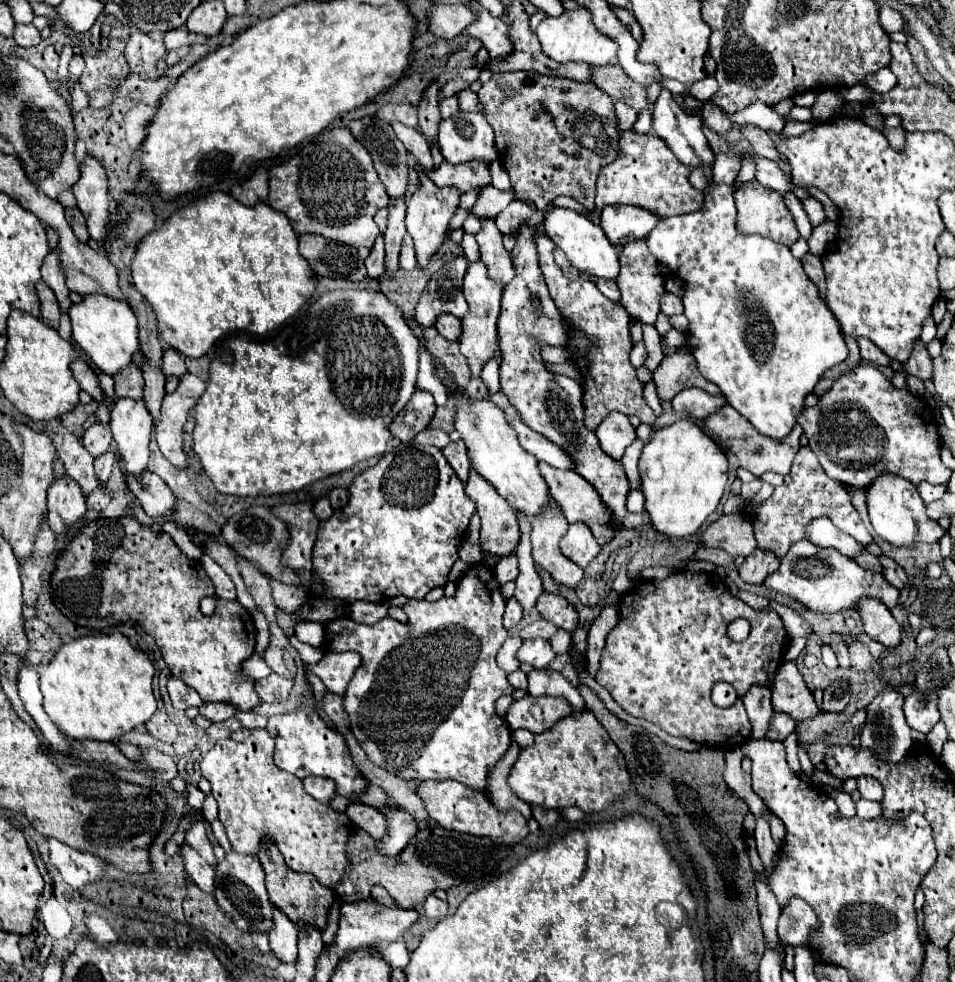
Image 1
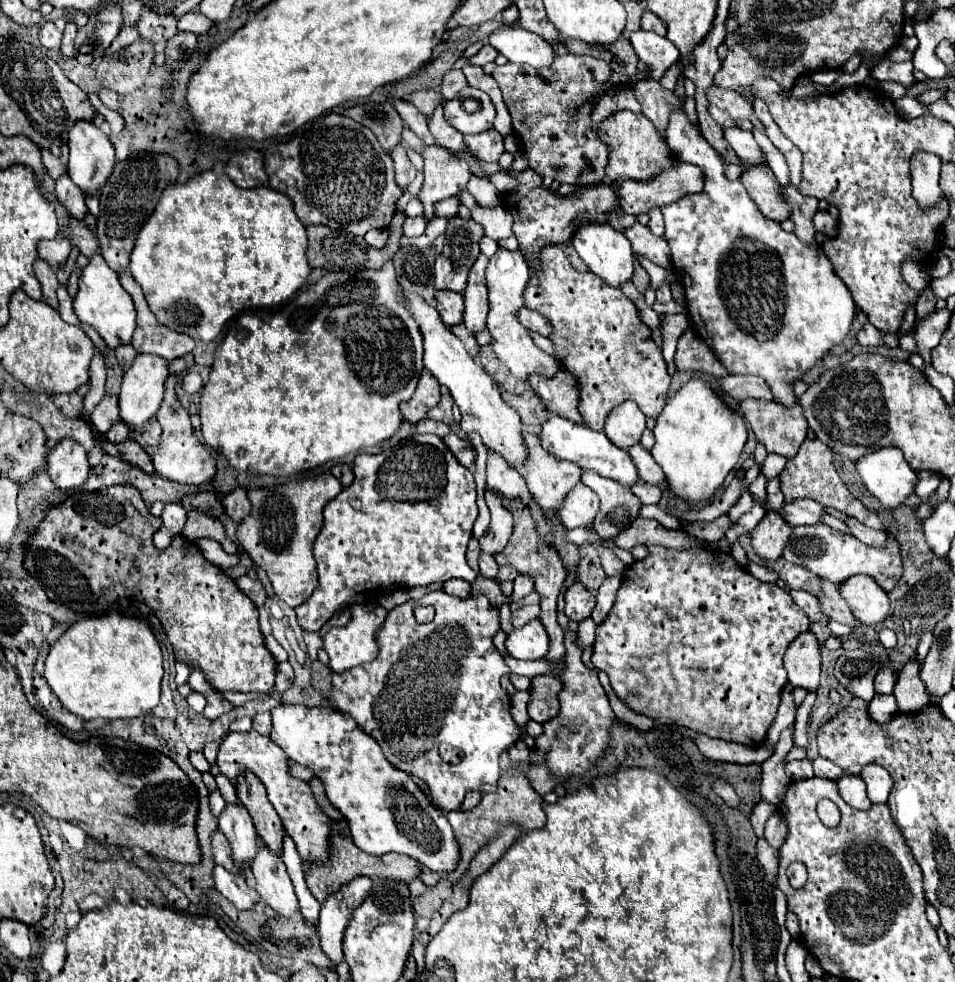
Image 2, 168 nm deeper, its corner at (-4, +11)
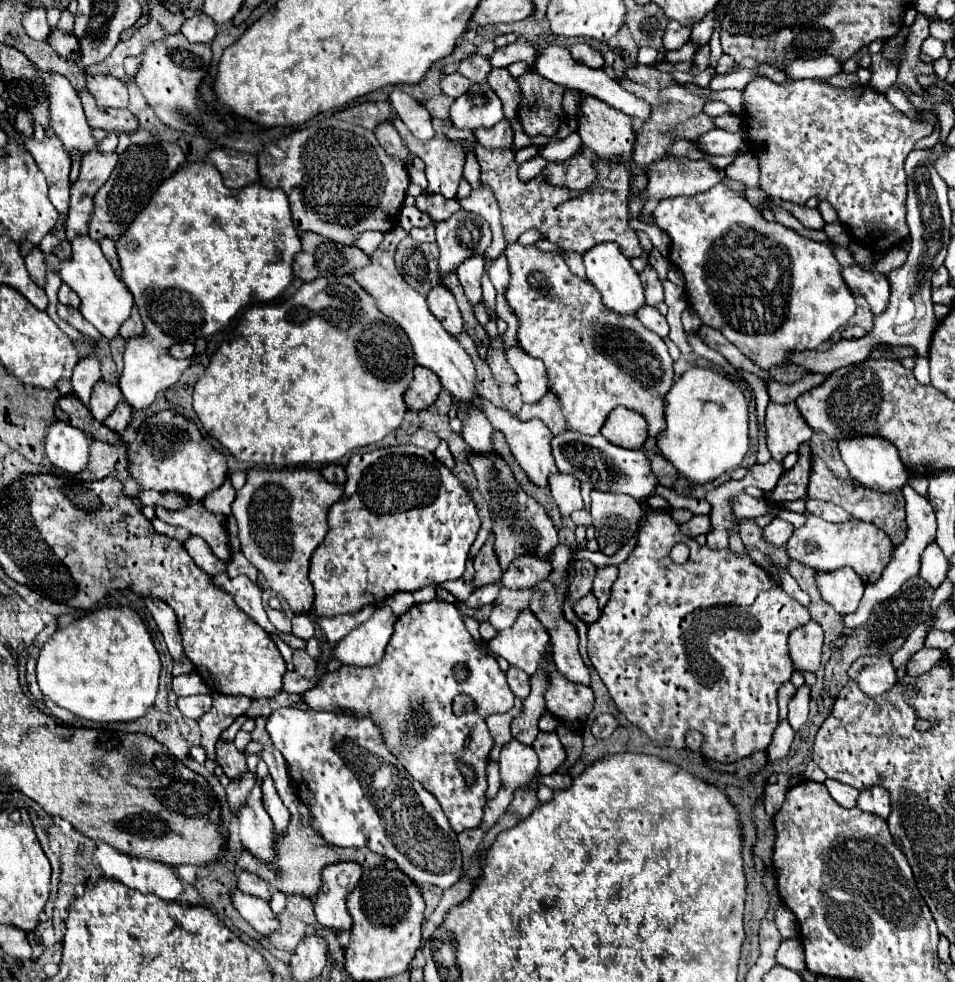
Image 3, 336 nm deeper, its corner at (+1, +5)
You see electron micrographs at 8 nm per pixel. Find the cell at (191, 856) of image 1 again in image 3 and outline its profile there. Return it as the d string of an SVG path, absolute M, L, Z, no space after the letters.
M233 891L231 899L233 899L235 909L241 913L241 917L247 919L259 933L271 935L271 933L279 931L279 919L271 911L267 901L253 897L253 895L247 895L243 891Z

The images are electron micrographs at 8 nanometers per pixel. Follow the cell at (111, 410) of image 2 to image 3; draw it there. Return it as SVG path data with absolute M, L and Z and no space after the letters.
M101 379L93 387L91 401L89 401L89 411L93 413L93 417L97 421L103 423L119 401L121 401L121 389L119 389L119 385L107 383L107 381Z

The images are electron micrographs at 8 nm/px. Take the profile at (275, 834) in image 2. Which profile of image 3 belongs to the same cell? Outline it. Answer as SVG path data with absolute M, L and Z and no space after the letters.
M219 739L215 745L215 753L217 753L217 763L223 767L229 779L237 779L247 769L245 755L231 741Z

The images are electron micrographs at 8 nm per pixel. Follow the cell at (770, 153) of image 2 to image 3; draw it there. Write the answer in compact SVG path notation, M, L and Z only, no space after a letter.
M709 89L709 95L713 99L719 99L719 101L725 101L733 113L739 113L743 109L743 101L741 101L741 91L737 89L723 89L723 91L713 91Z

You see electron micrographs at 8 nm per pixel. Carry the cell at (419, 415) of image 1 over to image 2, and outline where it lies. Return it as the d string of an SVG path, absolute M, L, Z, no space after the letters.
M422 371L422 377L418 381L416 393L410 401L400 405L402 417L404 421L416 425L422 417L428 415L428 411L440 401L440 383L438 379L434 379L434 375L430 375L430 371Z

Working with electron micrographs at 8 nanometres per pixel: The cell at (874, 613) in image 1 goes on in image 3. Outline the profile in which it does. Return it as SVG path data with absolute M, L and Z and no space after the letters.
M849 567L837 569L837 573L817 573L815 571L815 583L817 589L829 605L835 607L837 613L847 615L853 613L863 597L865 583L857 573Z

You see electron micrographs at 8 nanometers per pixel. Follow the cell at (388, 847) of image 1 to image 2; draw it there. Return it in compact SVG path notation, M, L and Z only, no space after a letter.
M288 707L270 713L272 713L270 739L274 739L274 743L286 753L288 759L312 769L314 775L324 783L328 799L348 819L352 841L362 851L372 855L384 855L390 851L402 853L436 873L450 873L458 867L460 847L452 835L452 827L446 821L446 815L442 811L434 811L432 803L422 795L414 777L394 769L382 755L378 743L366 731L362 731L358 723L350 719L350 715L344 715L340 711L292 711Z

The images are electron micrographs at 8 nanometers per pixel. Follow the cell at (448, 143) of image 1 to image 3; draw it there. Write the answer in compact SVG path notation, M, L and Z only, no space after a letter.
M473 83L467 93L463 93L459 99L455 99L451 107L451 121L457 127L491 127L503 119L503 105L497 93L485 83L477 85Z

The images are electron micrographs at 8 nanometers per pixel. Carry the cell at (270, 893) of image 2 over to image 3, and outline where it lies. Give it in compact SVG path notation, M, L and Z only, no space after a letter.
M257 783L255 789L249 793L247 803L239 809L239 831L245 849L265 863L275 863L275 849L273 849L273 821L263 807L261 799L261 785Z

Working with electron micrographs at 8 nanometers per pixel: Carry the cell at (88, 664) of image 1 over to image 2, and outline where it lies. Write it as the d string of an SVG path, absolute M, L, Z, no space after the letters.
M118 611L106 613L106 617L90 617L76 621L52 647L46 657L44 677L52 693L60 699L62 707L84 721L90 719L130 719L150 713L158 705L160 679L162 679L162 651L150 631L150 627L134 617L126 617Z

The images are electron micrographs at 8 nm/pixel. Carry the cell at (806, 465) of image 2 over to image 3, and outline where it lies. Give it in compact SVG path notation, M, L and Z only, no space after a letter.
M813 457L811 463L813 463L813 469L811 469L811 479L809 479L809 497L835 503L835 505L843 507L847 513L851 513L855 519L875 523L879 529L883 529L889 535L889 539L895 545L899 545L905 539L905 529L907 529L905 527L905 499L903 499L901 491L877 493L875 489L865 489L863 485L859 485L853 479L849 479L849 481L837 479L833 475L833 471L819 457Z

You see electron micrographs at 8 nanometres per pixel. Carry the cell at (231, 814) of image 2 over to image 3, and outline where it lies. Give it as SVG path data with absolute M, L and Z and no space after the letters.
M245 771L245 777L239 777L237 781L231 781L227 787L227 801L231 805L231 809L239 811L239 807L245 803L245 797L249 795L249 791L253 789L253 785L257 783L257 775L251 771Z

